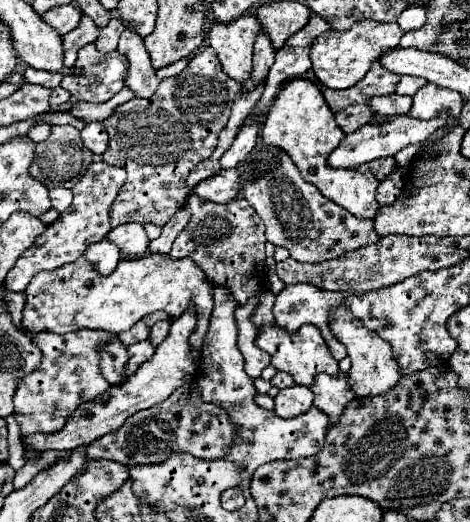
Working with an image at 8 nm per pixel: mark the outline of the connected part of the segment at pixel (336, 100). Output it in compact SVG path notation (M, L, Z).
M375 62L363 80L359 80L349 90L327 90L325 100L335 114L337 124L343 132L355 132L359 126L367 124L373 116L369 100L373 96L395 94L395 86L399 76L393 72L385 72L379 62Z

